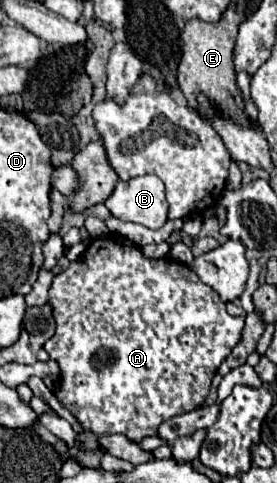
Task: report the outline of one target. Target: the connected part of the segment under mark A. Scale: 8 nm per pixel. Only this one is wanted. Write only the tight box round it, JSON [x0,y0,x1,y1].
[45,236,243,450]

